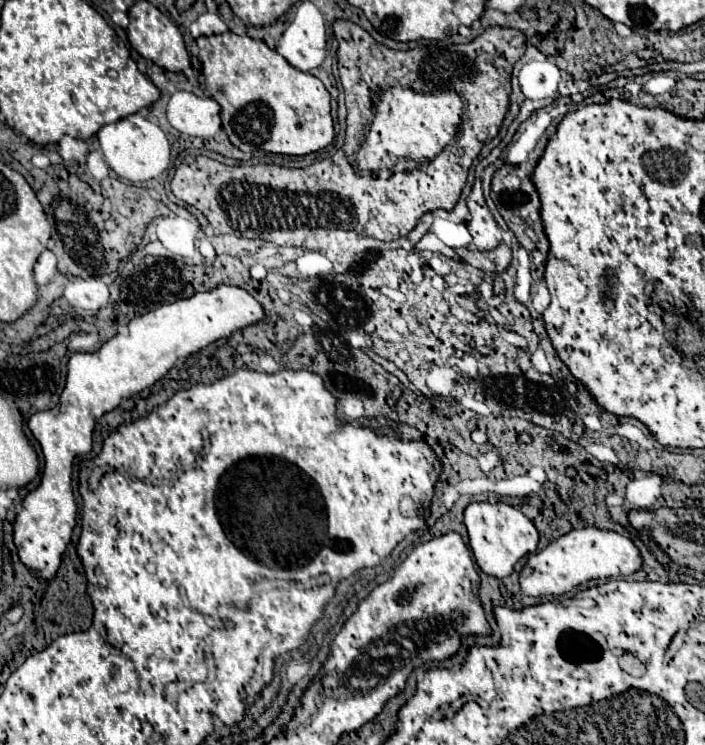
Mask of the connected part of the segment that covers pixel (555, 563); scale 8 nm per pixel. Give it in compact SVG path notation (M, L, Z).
M583 527L573 529L567 535L559 537L543 551L529 555L527 563L519 573L519 583L523 595L543 597L543 595L565 595L573 587L593 581L593 579L609 579L619 575L633 575L643 569L643 557L637 545L617 533L599 527Z

